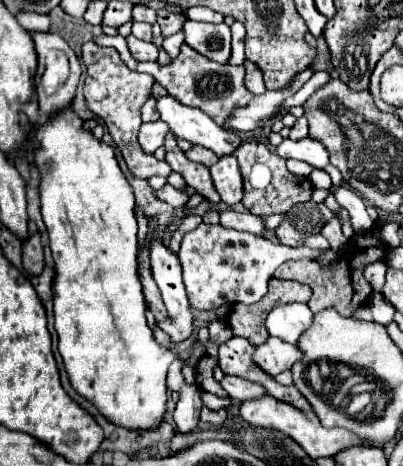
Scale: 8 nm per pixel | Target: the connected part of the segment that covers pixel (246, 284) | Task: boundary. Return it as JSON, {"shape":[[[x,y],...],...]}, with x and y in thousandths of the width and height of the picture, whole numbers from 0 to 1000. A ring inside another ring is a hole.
{"shape":[[[499,479],[489,491],[459,500],[439,543],[454,569],[454,607],[464,616],[469,650],[489,663],[543,663],[553,650],[638,650],[663,629],[663,607],[682,577],[717,556],[772,556],[792,539],[767,530],[707,530],[663,509],[598,500],[553,483]]]}

